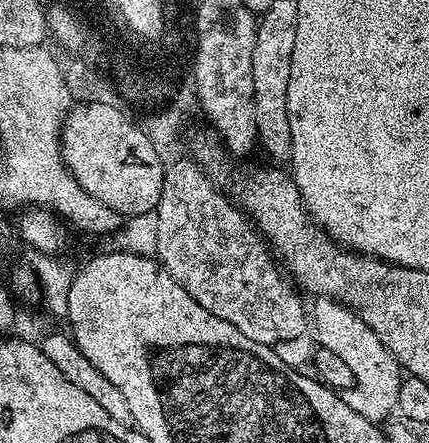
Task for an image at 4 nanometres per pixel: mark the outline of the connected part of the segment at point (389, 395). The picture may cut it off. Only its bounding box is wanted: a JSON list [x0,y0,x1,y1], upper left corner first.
[313,296,401,424]

